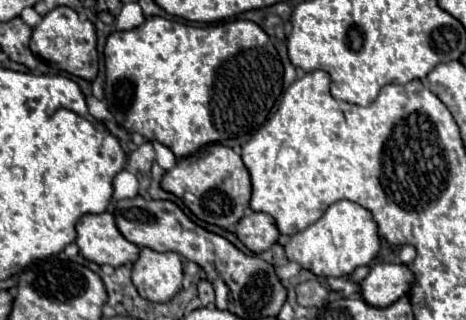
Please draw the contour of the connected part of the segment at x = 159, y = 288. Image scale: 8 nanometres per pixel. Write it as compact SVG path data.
M141 248L139 260L133 264L133 284L141 298L151 302L169 302L183 284L183 266L177 252L155 252L151 248Z

